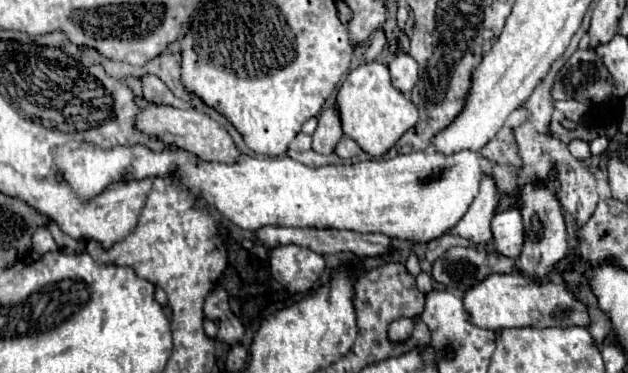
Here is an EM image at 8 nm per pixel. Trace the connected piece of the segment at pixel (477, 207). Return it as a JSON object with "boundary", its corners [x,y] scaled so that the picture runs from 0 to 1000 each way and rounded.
{"boundary":[[[780,472],[768,477],[764,520],[752,542],[748,563],[739,574],[739,584],[717,617],[717,627],[736,633],[755,654],[777,654],[783,643],[780,622],[780,590],[787,579],[787,563],[796,542],[796,520],[790,509],[790,493]]]}

